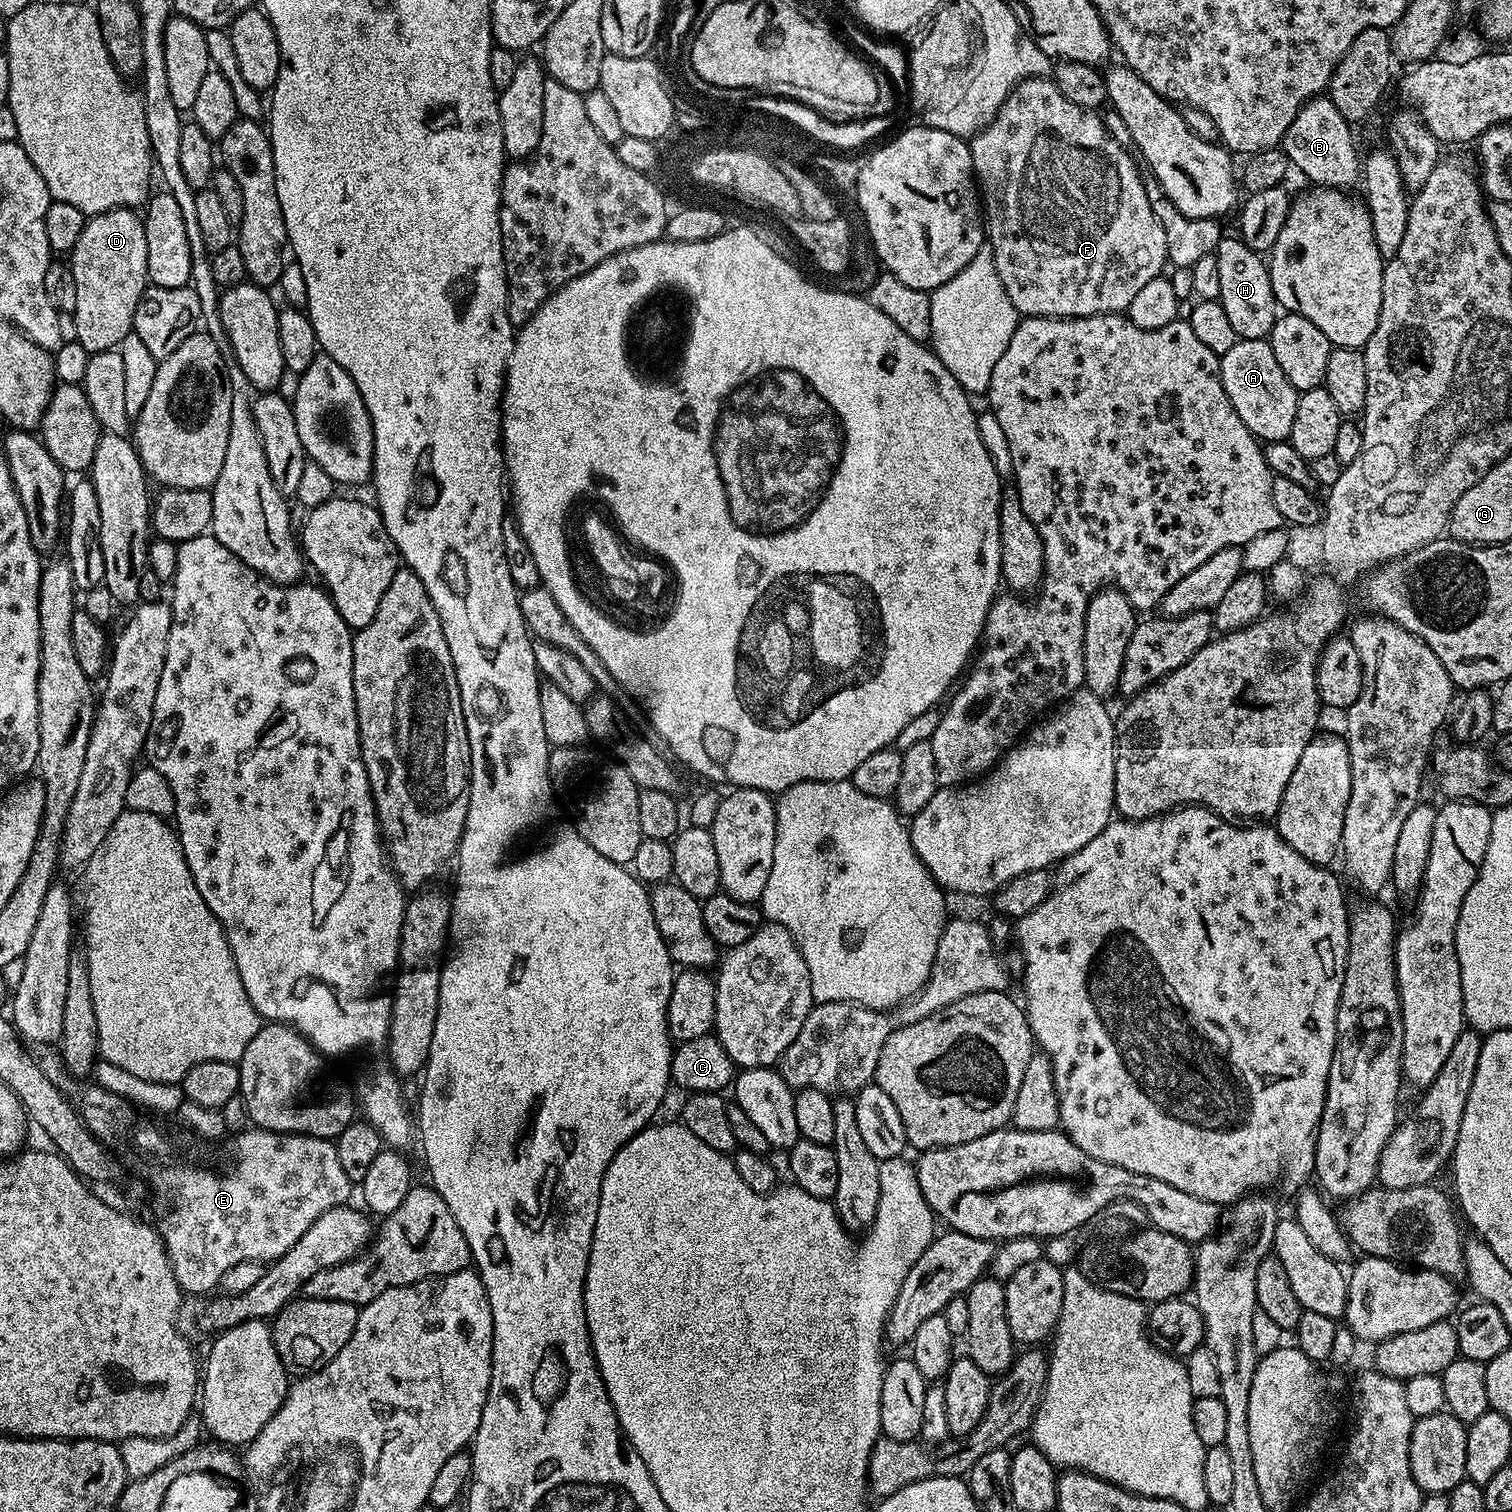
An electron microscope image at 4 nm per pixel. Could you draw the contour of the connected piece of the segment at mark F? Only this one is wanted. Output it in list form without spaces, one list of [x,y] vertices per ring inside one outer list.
[[[1033,78],[1017,84],[998,110],[996,117],[971,137],[972,171],[979,195],[982,197],[986,240],[990,245],[1002,286],[1005,287],[1010,302],[1014,304],[1021,317],[1101,316],[1107,312],[1123,313],[1137,297],[1138,290],[1146,286],[1146,282],[1150,282],[1155,276],[1161,275],[1168,264],[1166,230],[1162,230],[1162,222],[1152,209],[1150,198],[1144,189],[1144,176],[1136,169],[1137,161],[1127,147],[1124,149],[1118,141],[1108,137],[1107,126],[1096,115],[1095,111],[1079,108],[1074,102],[1070,102],[1070,98],[1066,98],[1057,90],[1051,79]]]

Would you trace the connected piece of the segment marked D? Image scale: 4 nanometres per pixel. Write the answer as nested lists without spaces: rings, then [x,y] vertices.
[[[111,208],[109,212],[87,217],[82,234],[78,234],[78,242],[74,242],[70,259],[72,288],[76,291],[76,305],[72,308],[72,324],[76,327],[75,343],[82,345],[90,354],[119,349],[122,338],[133,331],[134,310],[138,310],[138,302],[150,284],[143,219],[131,208]]]

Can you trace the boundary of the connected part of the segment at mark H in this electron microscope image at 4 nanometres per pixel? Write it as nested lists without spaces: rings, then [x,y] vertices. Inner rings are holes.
[[[1225,235],[1221,238],[1214,253],[1218,262],[1219,302],[1225,308],[1239,339],[1262,340],[1271,333],[1278,315],[1268,265],[1261,253],[1250,250],[1250,246],[1246,246],[1243,240],[1232,236]]]

